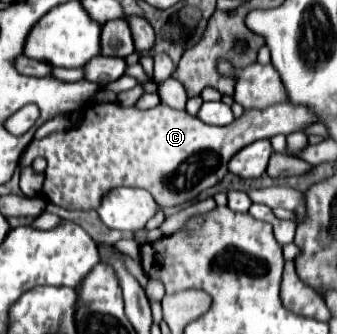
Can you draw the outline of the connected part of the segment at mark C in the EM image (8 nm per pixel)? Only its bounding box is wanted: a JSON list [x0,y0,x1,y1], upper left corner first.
[19,101,321,209]

